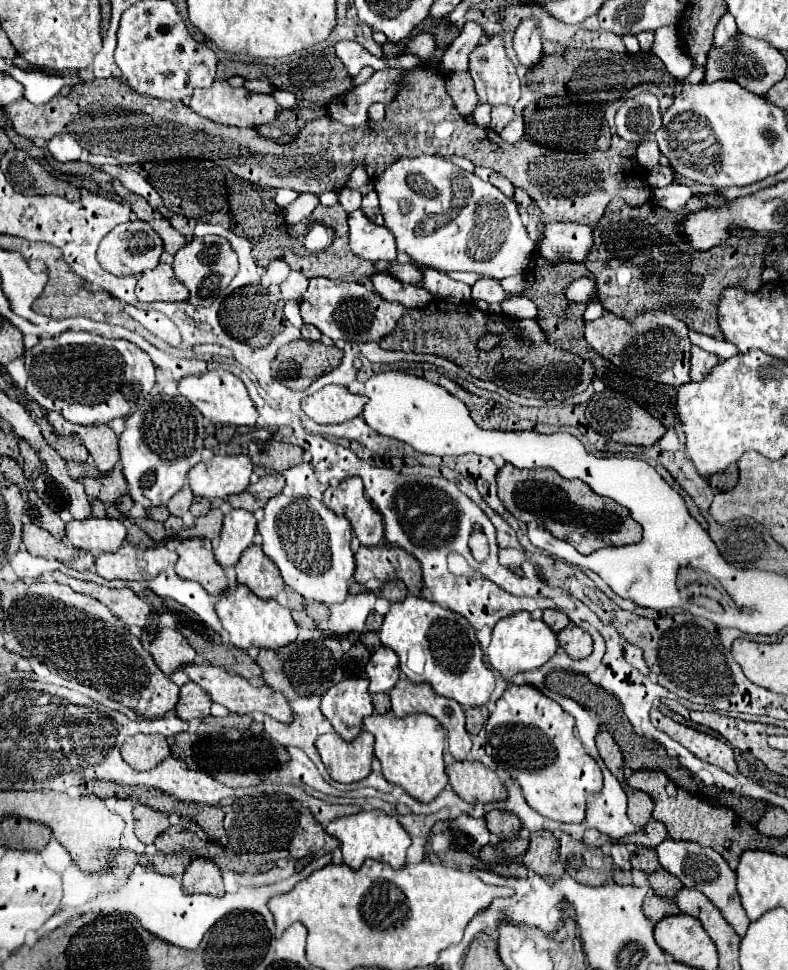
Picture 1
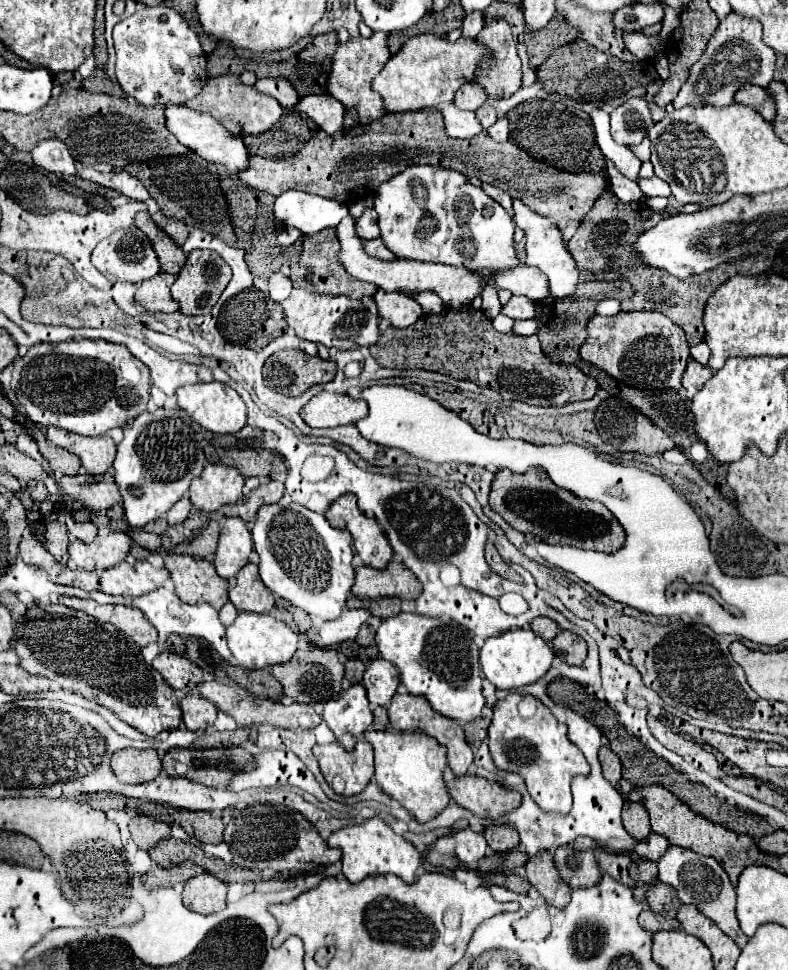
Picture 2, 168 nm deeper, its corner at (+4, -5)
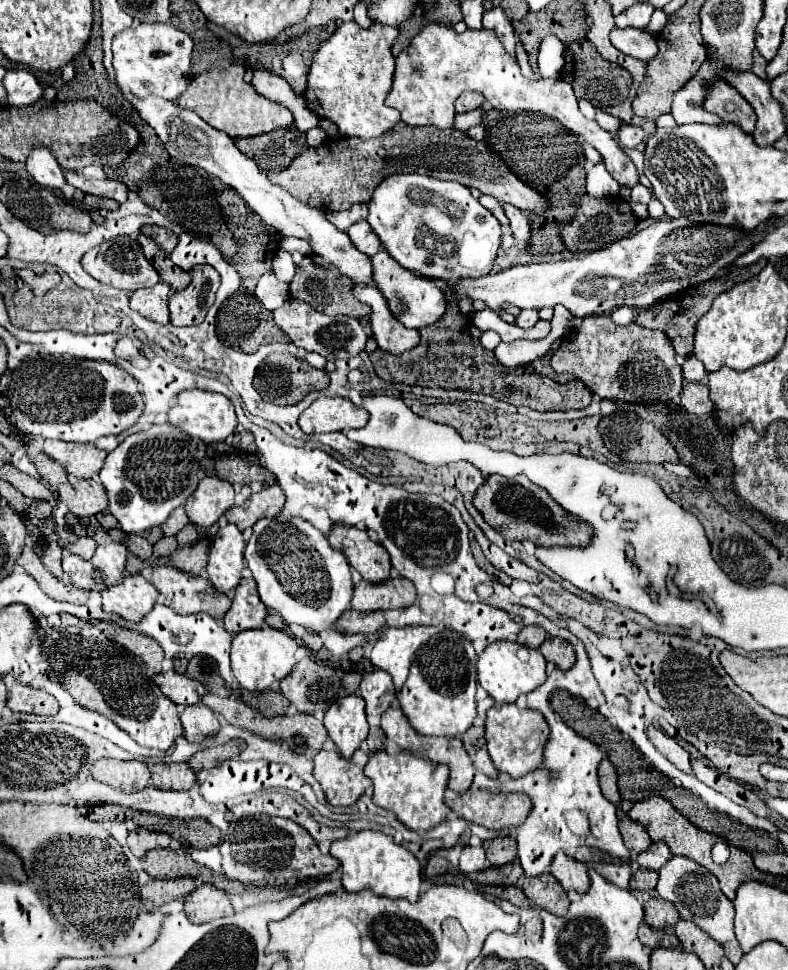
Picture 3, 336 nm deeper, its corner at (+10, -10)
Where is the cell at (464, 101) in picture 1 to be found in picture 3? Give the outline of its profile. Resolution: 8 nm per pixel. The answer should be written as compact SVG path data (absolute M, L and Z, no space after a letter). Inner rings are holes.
M466 91L462 93L458 99L456 99L456 113L466 113L466 111L474 111L482 105L484 97L482 93L476 93L476 91Z

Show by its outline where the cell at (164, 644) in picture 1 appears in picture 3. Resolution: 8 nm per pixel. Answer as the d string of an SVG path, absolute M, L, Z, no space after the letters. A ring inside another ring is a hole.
M176 671L158 673L154 677L154 681L160 687L160 691L168 699L172 699L176 705L196 705L206 695L206 689L202 683L198 683L186 675L178 675Z

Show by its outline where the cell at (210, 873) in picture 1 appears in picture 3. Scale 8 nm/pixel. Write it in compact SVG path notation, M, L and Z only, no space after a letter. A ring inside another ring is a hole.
M204 883L186 897L186 915L192 923L208 923L212 919L232 915L232 903L228 893L218 891L214 885Z

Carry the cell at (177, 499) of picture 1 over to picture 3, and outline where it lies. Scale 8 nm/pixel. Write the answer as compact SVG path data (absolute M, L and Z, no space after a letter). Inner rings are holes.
M178 507L178 511L174 511L174 513L166 519L166 523L162 525L162 531L164 531L166 537L172 537L172 535L176 535L186 523L188 523L186 511L184 511L184 507Z

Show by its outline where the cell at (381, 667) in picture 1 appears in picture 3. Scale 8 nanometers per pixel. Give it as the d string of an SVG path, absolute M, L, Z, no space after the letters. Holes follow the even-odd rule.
M376 669L362 677L360 695L366 701L368 715L382 715L392 705L392 701L396 697L396 689L394 689L390 675Z

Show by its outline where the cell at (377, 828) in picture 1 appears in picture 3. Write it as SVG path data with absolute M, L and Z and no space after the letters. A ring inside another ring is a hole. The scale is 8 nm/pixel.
M360 831L334 841L330 855L342 863L342 885L350 893L370 889L380 897L408 899L410 903L416 903L420 897L422 865L406 847L396 845L390 835L384 835L380 831Z

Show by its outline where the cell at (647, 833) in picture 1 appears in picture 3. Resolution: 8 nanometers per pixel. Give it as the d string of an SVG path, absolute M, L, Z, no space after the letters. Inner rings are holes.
M664 841L652 843L652 847L648 847L648 851L640 853L636 857L636 861L638 861L640 867L652 869L652 871L660 871L670 859L672 859L672 853L670 853L670 849L668 849L668 845Z

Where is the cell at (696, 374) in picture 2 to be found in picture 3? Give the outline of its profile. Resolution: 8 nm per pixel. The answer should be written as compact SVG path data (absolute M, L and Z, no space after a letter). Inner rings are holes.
M686 383L680 395L680 405L694 415L704 415L714 411L714 403L708 397L708 387L702 383Z

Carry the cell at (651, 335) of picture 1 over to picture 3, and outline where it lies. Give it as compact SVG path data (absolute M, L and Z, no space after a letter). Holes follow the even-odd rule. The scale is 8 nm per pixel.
M588 317L568 337L550 359L556 373L572 373L600 399L624 403L668 403L682 393L684 377L674 361L674 347L662 331L650 331L636 323L618 327L610 317Z

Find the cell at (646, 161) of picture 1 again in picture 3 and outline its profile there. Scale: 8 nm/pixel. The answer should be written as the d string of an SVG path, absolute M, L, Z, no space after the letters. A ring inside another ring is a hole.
M630 123L620 125L620 141L626 147L638 147L642 143L642 139L644 139L642 127L636 127L636 125L630 125Z

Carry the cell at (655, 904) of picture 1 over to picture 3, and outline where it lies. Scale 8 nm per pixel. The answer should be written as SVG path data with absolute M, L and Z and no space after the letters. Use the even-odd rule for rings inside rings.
M642 923L642 927L638 929L638 937L640 941L650 947L652 951L658 949L658 947L668 947L668 949L676 949L680 945L680 941L674 937L674 935L668 935L666 931L664 933L656 933L652 927L648 927L646 923Z

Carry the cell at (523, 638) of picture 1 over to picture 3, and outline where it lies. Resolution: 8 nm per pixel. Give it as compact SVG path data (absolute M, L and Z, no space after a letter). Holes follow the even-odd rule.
M492 643L486 647L486 651L478 657L478 683L488 691L490 697L494 697L496 703L514 703L518 695L530 693L536 687L540 687L546 681L546 659L538 649L530 651L530 659L522 663L516 657L516 651L520 649L518 643Z

